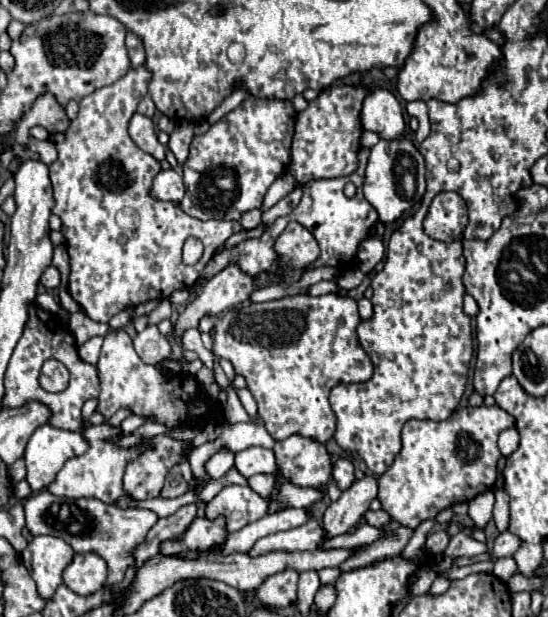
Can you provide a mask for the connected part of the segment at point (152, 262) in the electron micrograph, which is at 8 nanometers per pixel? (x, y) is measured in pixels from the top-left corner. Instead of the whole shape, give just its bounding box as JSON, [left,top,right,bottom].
[49,66,243,322]

